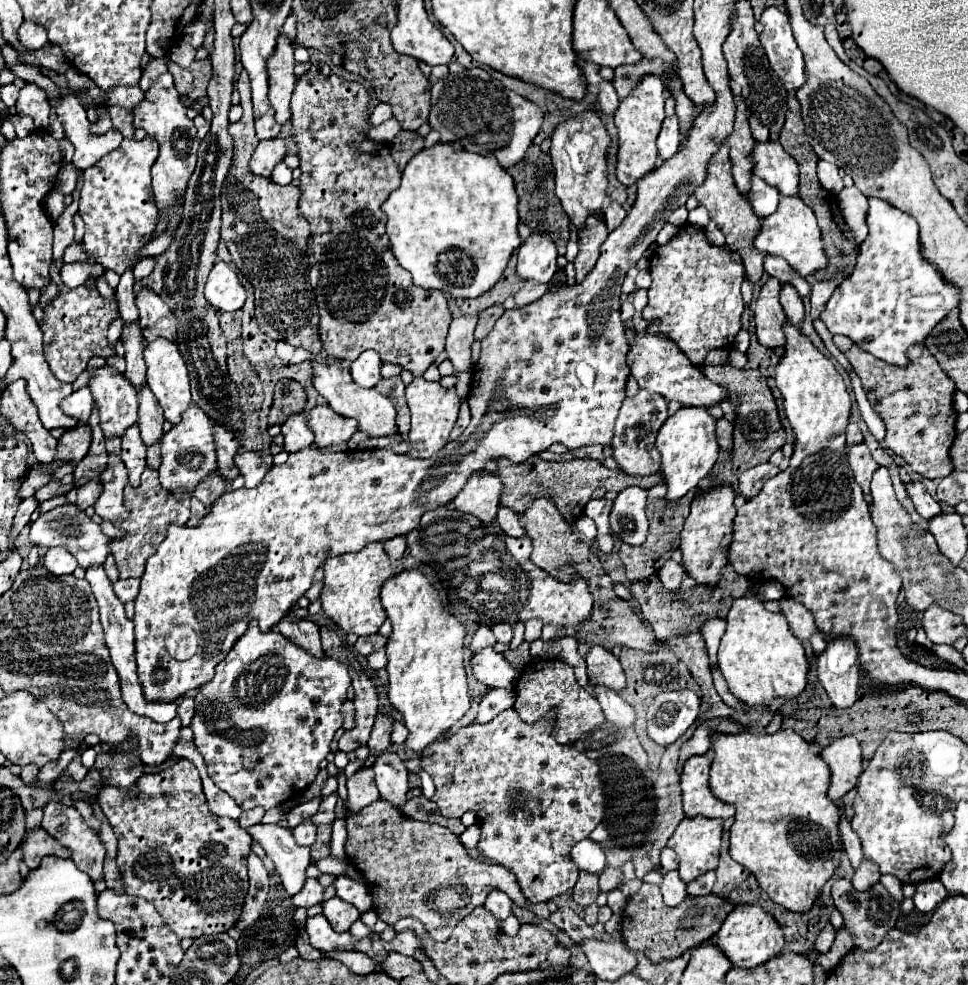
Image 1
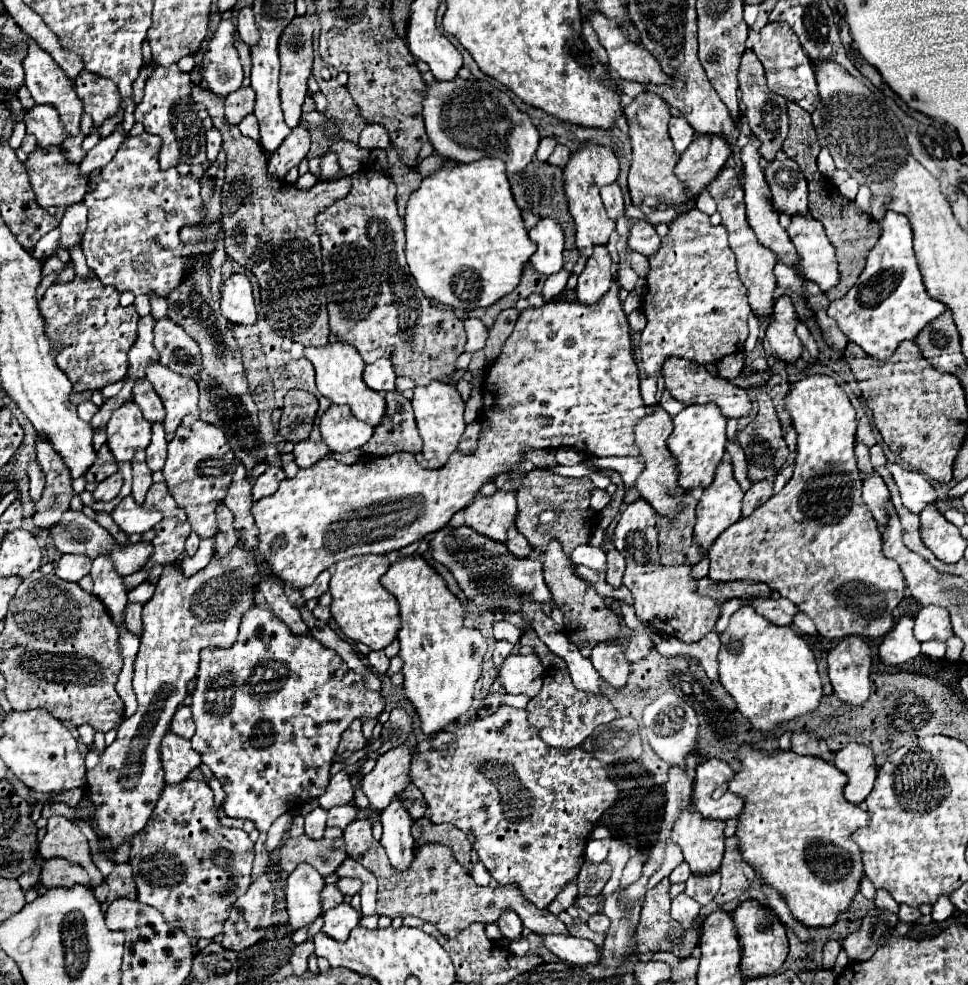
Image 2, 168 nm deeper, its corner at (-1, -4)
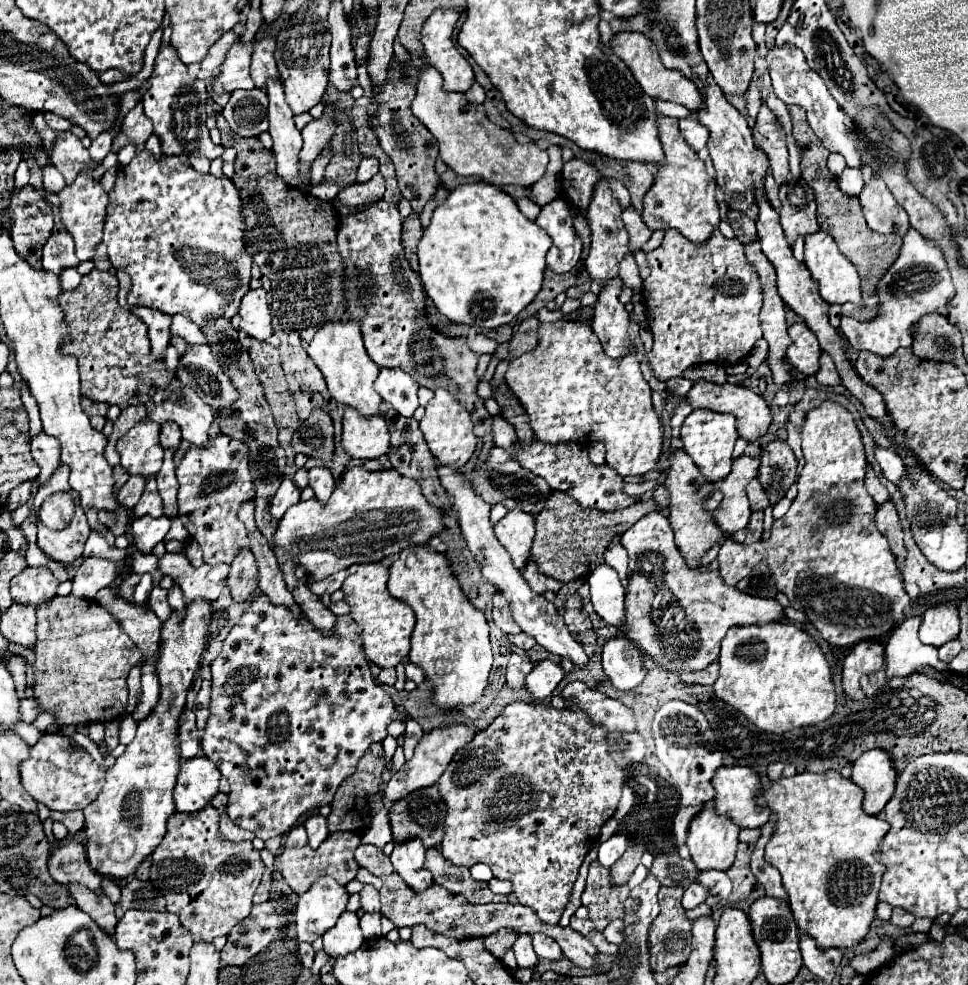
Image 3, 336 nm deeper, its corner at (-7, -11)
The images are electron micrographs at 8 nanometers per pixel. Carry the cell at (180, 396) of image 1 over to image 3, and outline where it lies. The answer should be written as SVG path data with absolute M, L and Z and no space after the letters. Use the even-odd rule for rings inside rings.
M172 379L164 389L156 391L154 403L156 407L150 413L152 421L174 421L182 431L182 439L196 447L208 445L208 429L214 421L214 411L198 397L196 391Z

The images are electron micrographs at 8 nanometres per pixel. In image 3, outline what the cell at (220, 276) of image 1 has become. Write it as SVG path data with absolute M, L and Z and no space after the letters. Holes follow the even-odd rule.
M250 289L240 303L238 309L240 315L240 331L248 333L254 339L266 341L272 335L272 319L266 303L266 291L260 289Z

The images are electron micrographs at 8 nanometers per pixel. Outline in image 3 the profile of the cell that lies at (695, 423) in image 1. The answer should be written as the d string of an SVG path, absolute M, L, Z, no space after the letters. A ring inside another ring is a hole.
M694 409L682 429L680 429L680 439L684 443L686 453L692 457L692 461L698 465L700 473L706 477L708 483L722 481L730 473L732 465L732 449L738 439L736 431L736 421L730 413L714 413L710 409Z

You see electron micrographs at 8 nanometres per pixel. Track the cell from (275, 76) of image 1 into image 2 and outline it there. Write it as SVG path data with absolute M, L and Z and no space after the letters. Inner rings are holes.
M294 16L294 20L284 28L282 38L278 42L278 54L280 54L280 96L282 96L282 110L286 124L290 128L296 128L300 124L302 104L308 96L308 78L312 74L312 62L314 62L314 48L312 48L312 34L314 24L308 16Z

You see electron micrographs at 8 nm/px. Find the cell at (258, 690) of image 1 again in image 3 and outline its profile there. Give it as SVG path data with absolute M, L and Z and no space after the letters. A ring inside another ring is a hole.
M262 595L248 607L248 611L232 627L232 631L224 639L220 655L210 665L212 667L212 697L210 697L210 707L208 707L210 717L206 721L204 735L202 735L202 753L220 769L222 777L226 777L230 781L228 807L226 807L230 819L238 827L252 831L256 837L260 837L264 841L268 841L276 835L286 835L292 829L292 825L298 821L298 817L304 815L306 811L332 803L332 797L334 797L338 785L344 781L344 777L354 773L356 761L364 755L364 751L372 743L382 741L388 735L386 727L392 721L392 713L396 711L392 697L372 679L368 659L364 657L364 653L360 649L360 639L356 637L356 623L352 621L350 615L338 617L336 621L338 623L336 623L334 633L332 635L322 635L320 631L316 631L308 623L306 617L302 617L298 621L298 619L292 617L292 613L286 607L272 605L270 599L266 595Z

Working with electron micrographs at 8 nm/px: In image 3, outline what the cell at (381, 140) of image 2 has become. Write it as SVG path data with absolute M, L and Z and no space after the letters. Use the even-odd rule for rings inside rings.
M364 155L358 167L358 179L356 181L368 181L378 173L378 159L372 155Z

